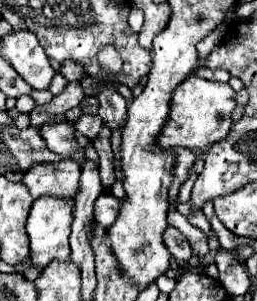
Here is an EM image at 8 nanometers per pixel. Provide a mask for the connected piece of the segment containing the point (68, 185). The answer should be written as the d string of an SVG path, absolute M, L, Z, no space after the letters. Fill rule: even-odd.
M72 159L58 163L34 163L22 177L22 183L30 189L32 197L38 199L42 195L60 195L74 193L78 189L80 165Z

